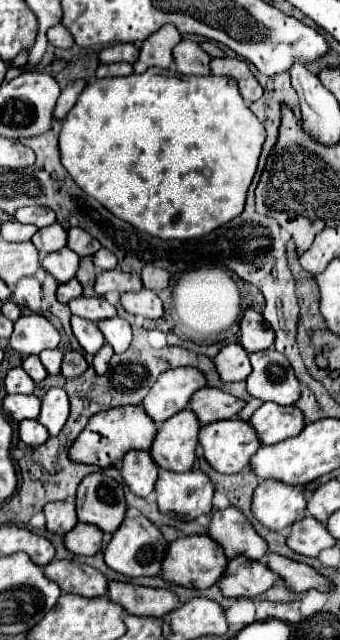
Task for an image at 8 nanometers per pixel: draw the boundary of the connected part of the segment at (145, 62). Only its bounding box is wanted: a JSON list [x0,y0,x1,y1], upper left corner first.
[133,25,183,73]

